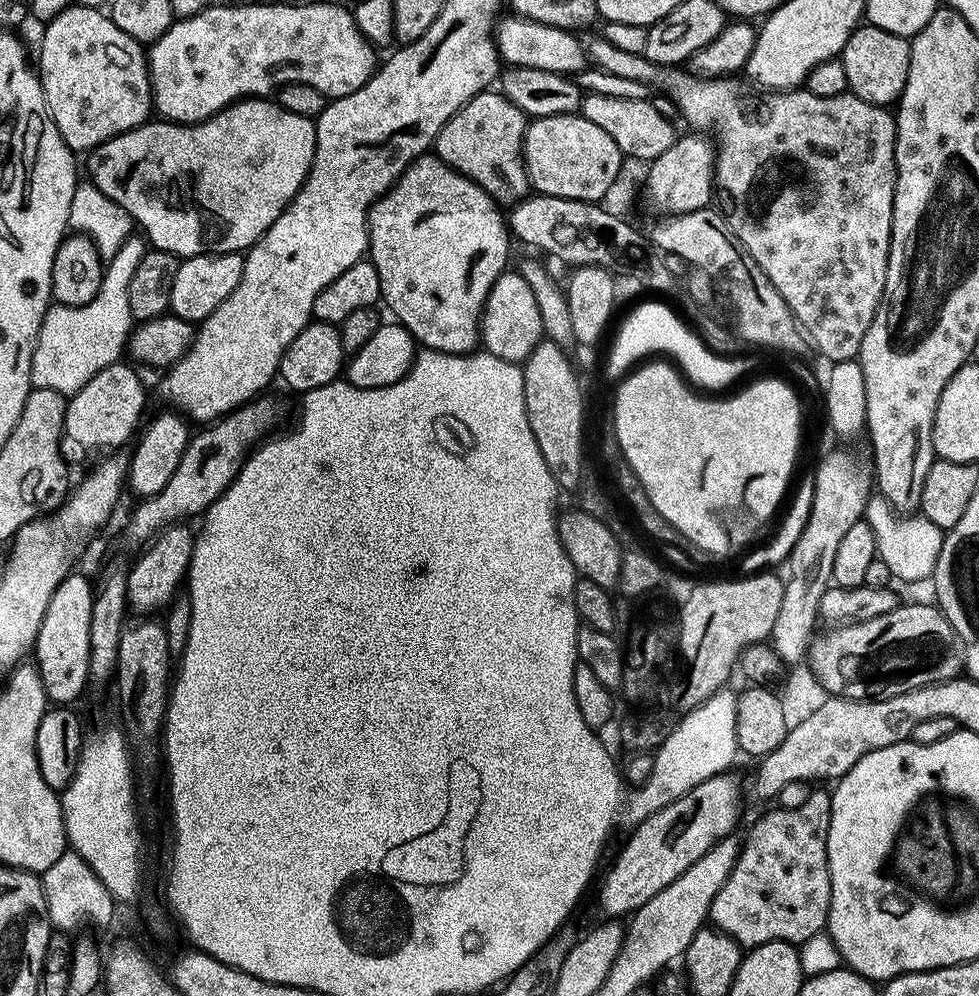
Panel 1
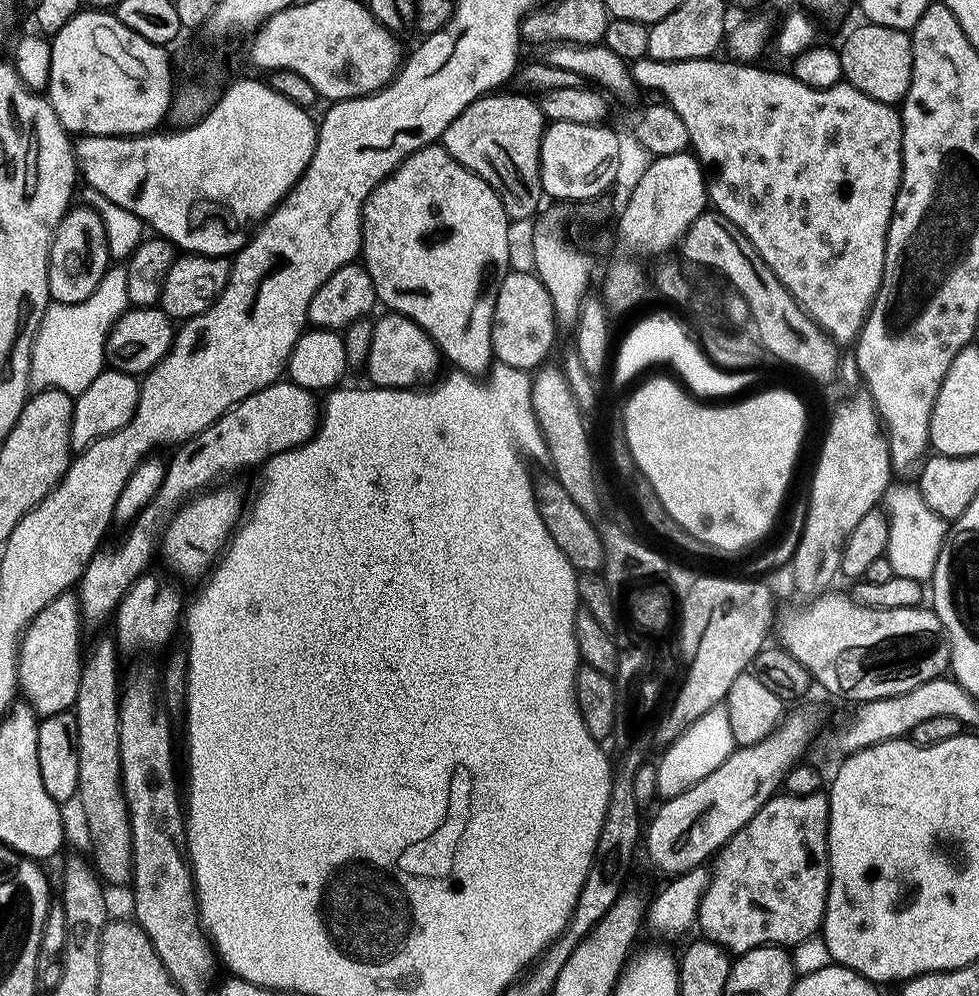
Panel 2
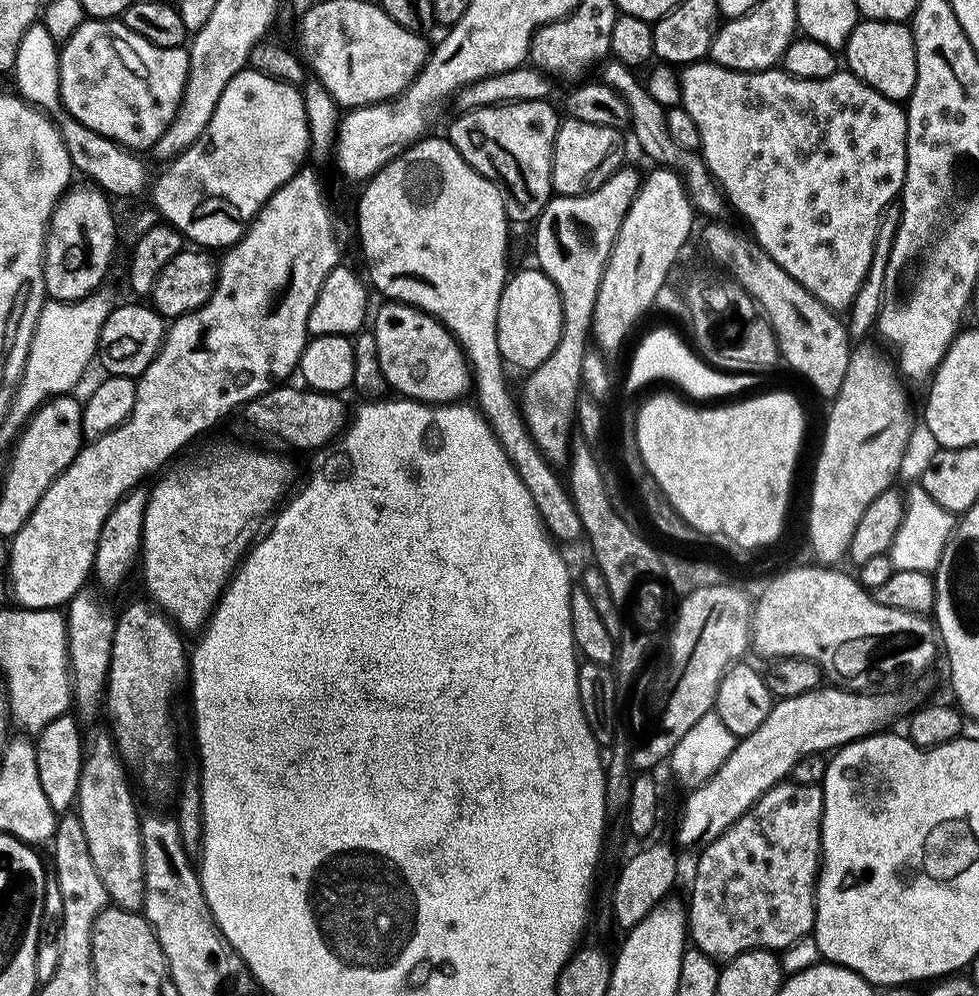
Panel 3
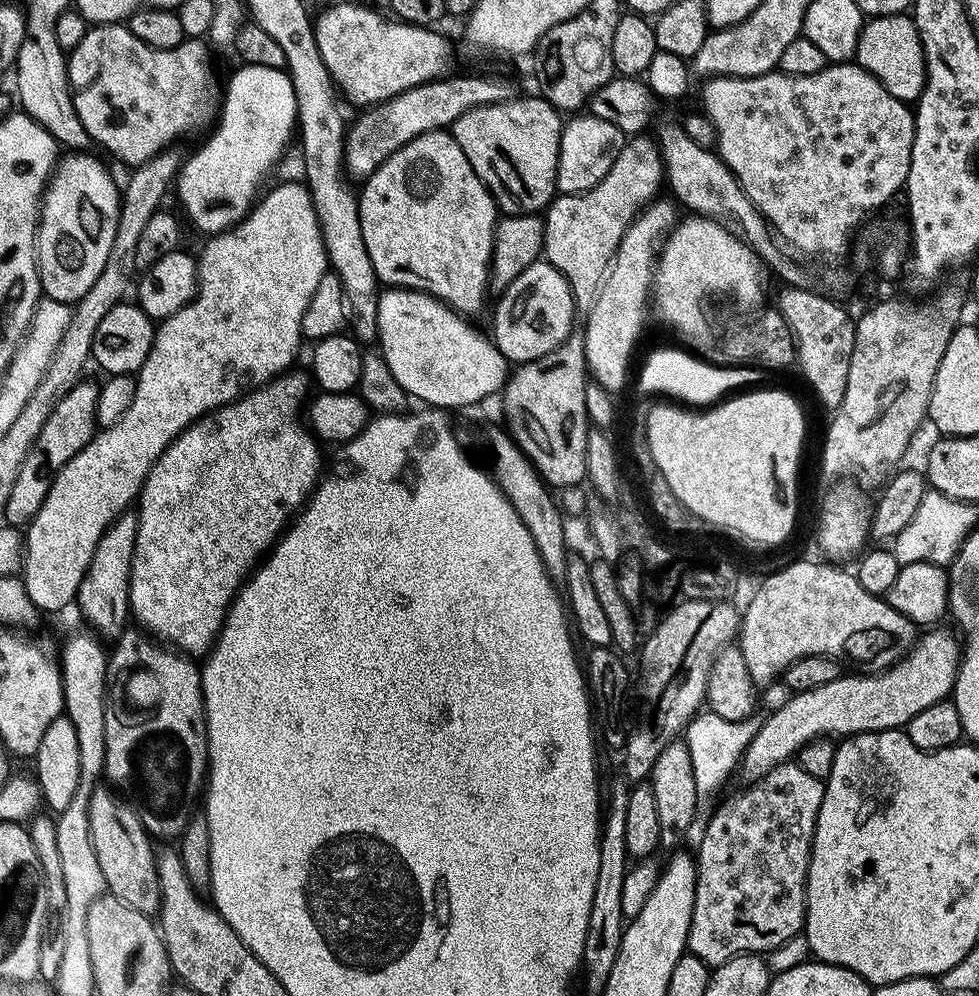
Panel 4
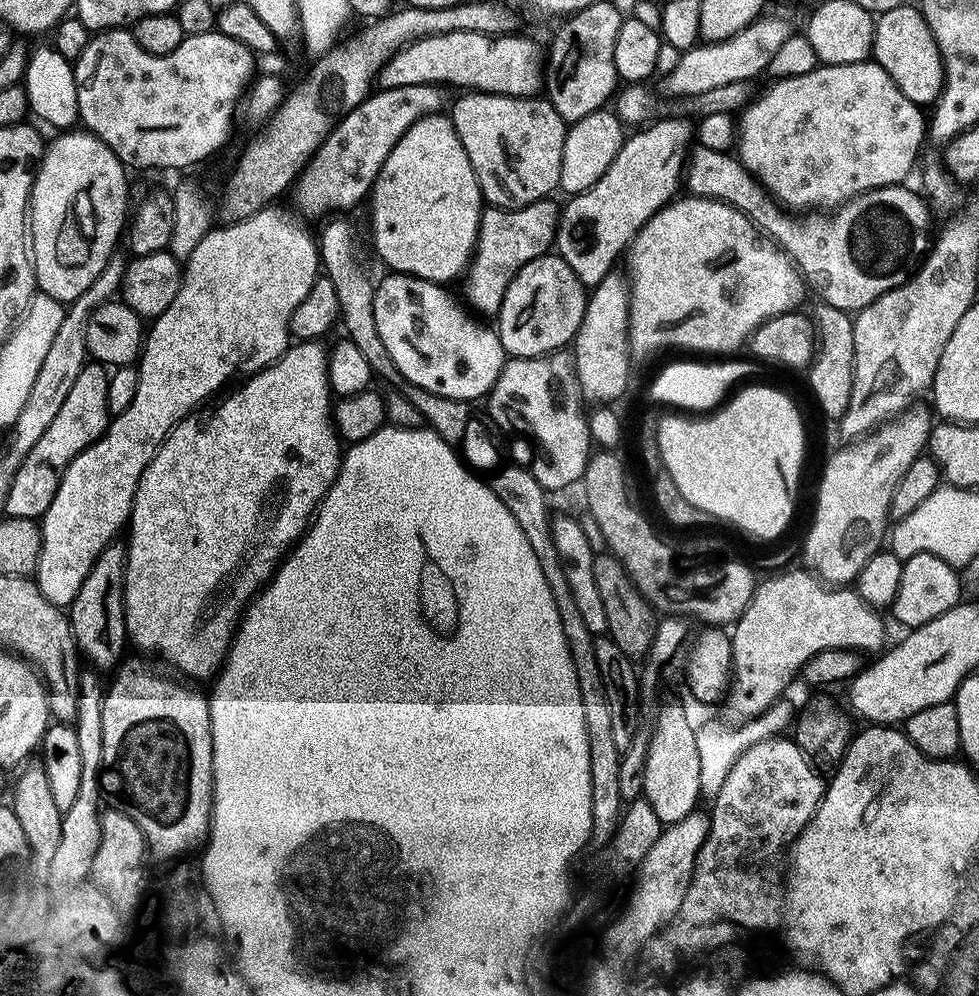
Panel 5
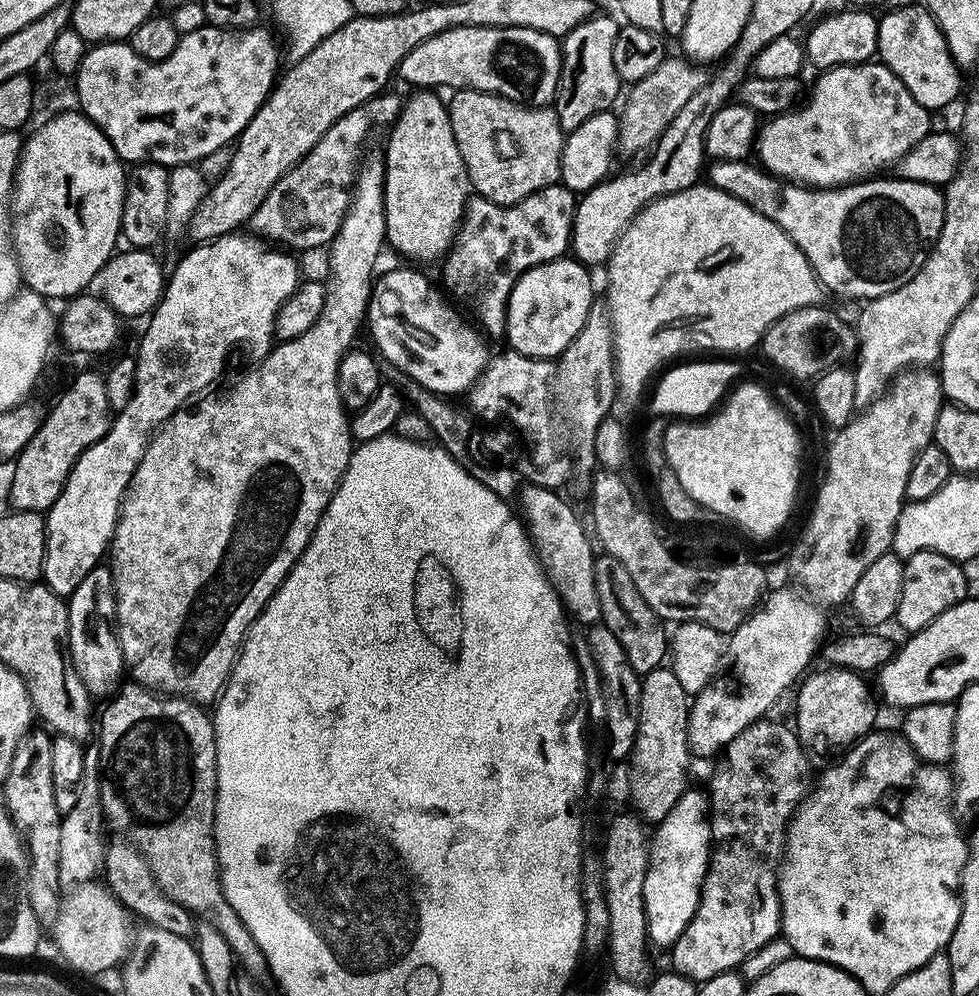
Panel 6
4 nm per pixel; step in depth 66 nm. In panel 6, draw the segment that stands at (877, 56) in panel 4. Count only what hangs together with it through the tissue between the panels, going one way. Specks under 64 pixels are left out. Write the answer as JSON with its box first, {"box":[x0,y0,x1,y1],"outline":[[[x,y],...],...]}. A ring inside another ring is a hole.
{"box":[876,2,962,110],"outline":[[[916,2],[905,8],[894,8],[885,11],[885,13],[885,16],[881,15],[878,20],[880,29],[878,30],[876,46],[879,59],[887,68],[892,69],[893,74],[910,90],[910,94],[914,94],[914,98],[922,107],[929,110],[946,107],[960,92],[962,69],[950,54],[948,43],[938,26],[938,22],[928,12],[927,8]]]}

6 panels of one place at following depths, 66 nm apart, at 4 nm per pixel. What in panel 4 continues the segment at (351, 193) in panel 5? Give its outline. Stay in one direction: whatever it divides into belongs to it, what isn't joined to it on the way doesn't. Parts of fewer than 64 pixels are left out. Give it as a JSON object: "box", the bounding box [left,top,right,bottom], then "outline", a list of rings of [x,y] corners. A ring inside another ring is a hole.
{"box":[343,76,517,178],"outline":[[[452,76],[429,80],[427,84],[419,84],[417,88],[406,90],[394,98],[385,100],[382,104],[369,107],[356,120],[356,125],[349,127],[344,141],[343,163],[349,177],[360,176],[367,178],[385,158],[392,152],[397,152],[406,142],[410,142],[415,136],[423,132],[439,132],[451,129],[452,123],[462,114],[466,114],[472,108],[486,106],[487,104],[501,104],[507,100],[517,99],[516,84],[507,80],[504,76]]]}

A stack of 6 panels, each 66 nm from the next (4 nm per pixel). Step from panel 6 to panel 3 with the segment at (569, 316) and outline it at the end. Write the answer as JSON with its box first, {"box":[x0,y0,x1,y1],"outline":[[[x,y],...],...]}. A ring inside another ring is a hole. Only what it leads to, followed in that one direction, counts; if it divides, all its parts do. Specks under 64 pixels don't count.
{"box":[498,266,562,370],"outline":[[[529,266],[505,283],[502,298],[498,302],[498,350],[509,365],[523,370],[536,368],[558,346],[562,334],[562,298],[546,278],[546,274],[535,266]]]}

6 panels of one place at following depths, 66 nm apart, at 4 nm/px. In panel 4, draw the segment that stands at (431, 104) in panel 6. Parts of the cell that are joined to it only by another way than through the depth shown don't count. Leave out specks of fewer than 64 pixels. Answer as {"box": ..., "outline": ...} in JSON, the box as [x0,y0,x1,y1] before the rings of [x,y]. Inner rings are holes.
{"box":[358,131,498,314],"outline":[[[451,131],[423,132],[420,136],[415,136],[413,140],[406,142],[397,152],[390,153],[368,175],[363,184],[364,189],[359,189],[358,192],[362,237],[366,244],[366,252],[369,254],[370,262],[373,264],[377,281],[388,288],[409,288],[411,291],[425,292],[425,294],[440,300],[459,314],[482,311],[484,299],[490,296],[492,247],[494,246],[498,209],[496,199],[493,198],[487,186],[482,182],[482,178],[478,178],[478,174],[474,174],[474,166],[470,166],[466,154],[462,154],[462,146],[458,146],[458,142],[452,137]]]}

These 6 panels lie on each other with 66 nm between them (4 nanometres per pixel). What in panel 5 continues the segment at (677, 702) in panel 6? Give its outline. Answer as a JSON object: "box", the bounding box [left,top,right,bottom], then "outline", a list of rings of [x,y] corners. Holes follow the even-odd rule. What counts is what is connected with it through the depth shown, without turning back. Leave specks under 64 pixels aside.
{"box":[643,704,701,825],"outline":[[[668,704],[653,725],[643,766],[643,799],[650,802],[661,825],[676,824],[697,809],[701,799],[701,762],[696,728],[680,704]]]}

